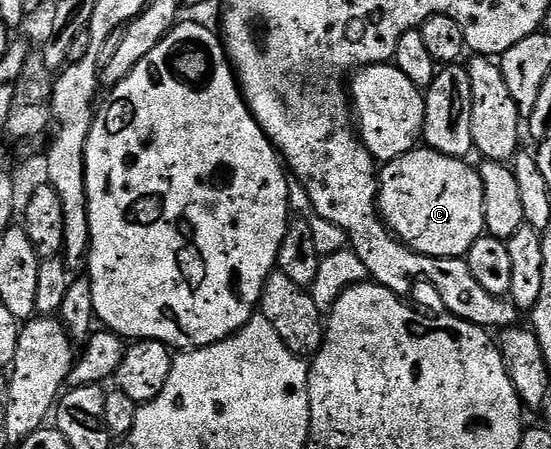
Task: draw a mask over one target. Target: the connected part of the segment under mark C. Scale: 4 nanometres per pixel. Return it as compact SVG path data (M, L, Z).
M417 148L406 152L402 156L398 156L392 162L383 163L382 169L379 171L380 179L380 197L378 199L378 209L380 217L385 226L400 239L401 242L411 250L416 250L419 254L424 254L428 258L464 258L470 252L470 248L479 238L485 237L484 229L484 193L482 192L482 176L479 169L475 165L471 166L471 161L463 158L455 158L454 156L446 156L437 150L427 148Z

